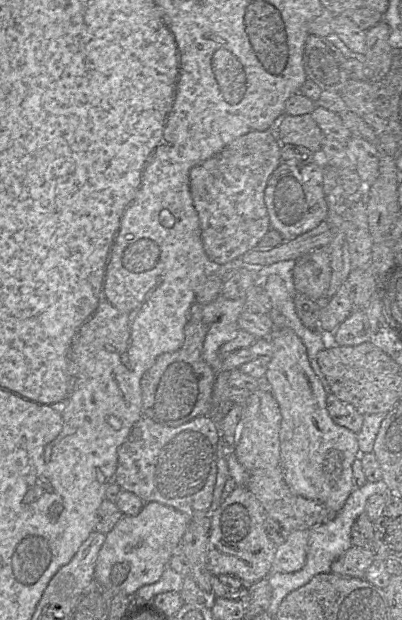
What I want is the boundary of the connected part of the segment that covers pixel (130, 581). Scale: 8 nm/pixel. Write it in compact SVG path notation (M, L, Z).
M159 502L145 503L140 513L123 517L106 534L95 565L94 579L114 594L135 595L144 585L157 582L174 553L179 551L190 517Z

